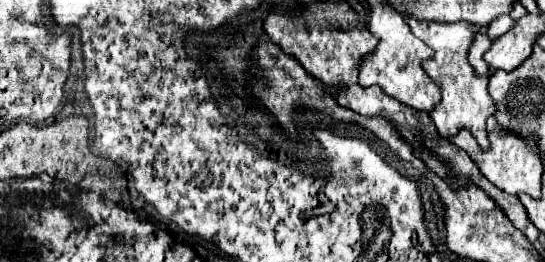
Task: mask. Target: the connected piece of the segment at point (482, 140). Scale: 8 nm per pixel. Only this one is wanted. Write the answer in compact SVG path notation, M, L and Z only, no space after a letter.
M404 16L406 24L410 26L412 34L416 38L420 38L422 42L426 42L432 50L434 56L422 62L424 72L440 86L440 94L442 100L440 104L430 112L430 118L436 124L436 130L440 136L450 138L456 134L456 130L468 130L476 142L480 144L480 148L488 150L490 142L486 138L486 118L494 114L496 106L492 104L490 96L488 96L488 76L480 78L472 72L472 66L468 64L468 48L474 40L474 32L478 28L472 28L472 24L468 22L454 22L454 24L438 24L438 22L418 22L410 16Z

